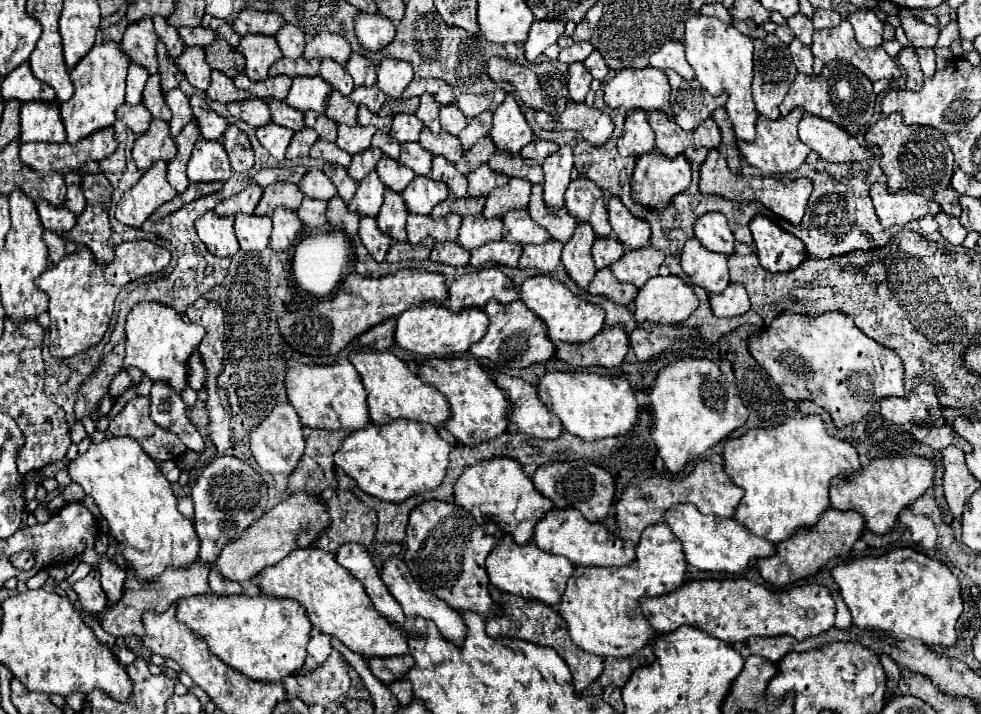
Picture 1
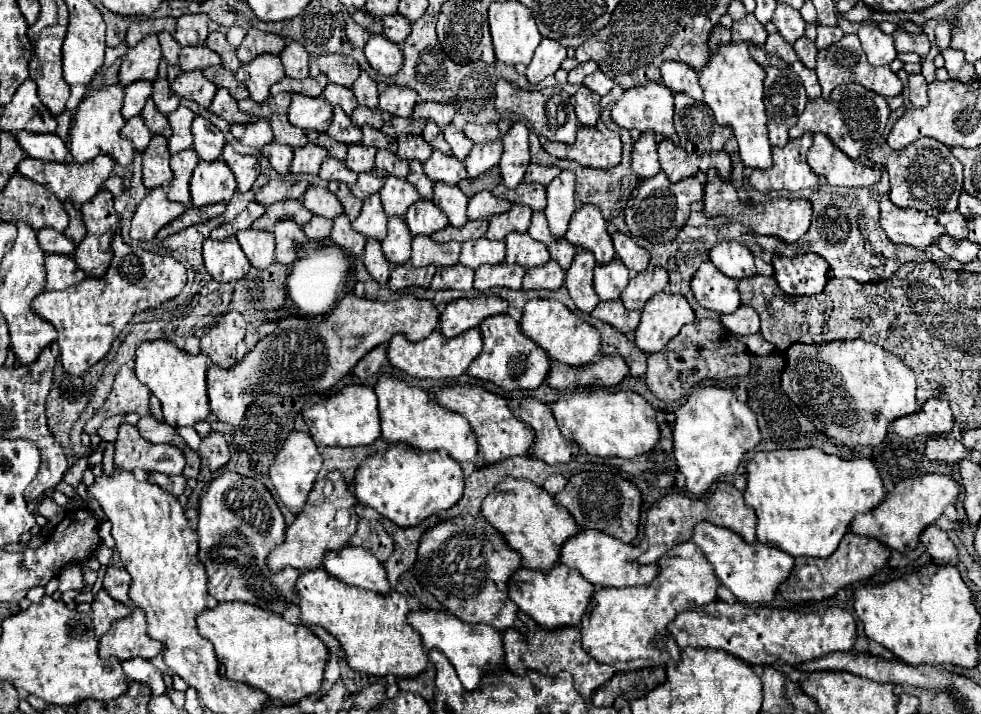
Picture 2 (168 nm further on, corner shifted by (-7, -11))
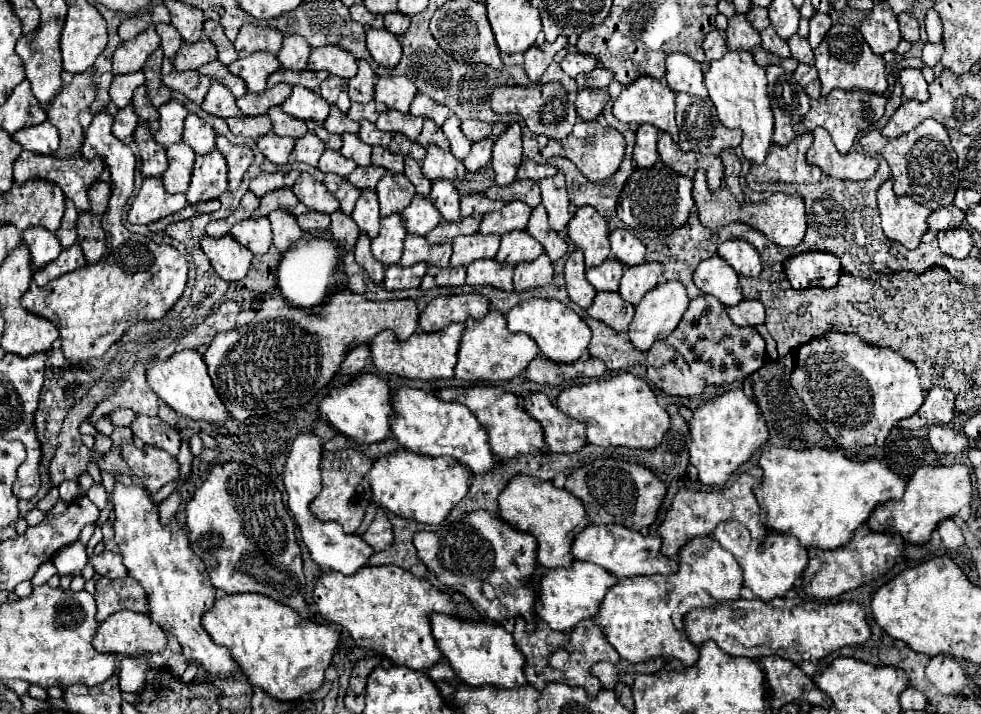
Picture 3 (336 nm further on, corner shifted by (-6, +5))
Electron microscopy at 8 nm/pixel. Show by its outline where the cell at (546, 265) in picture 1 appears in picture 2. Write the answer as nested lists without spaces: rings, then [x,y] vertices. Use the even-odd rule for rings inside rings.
[[[554,260],[544,266],[530,268],[524,276],[522,290],[558,290],[564,284],[564,272]]]

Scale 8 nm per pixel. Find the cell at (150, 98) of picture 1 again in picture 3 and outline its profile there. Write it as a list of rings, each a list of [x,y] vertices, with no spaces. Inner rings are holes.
[[[139,86],[133,94],[133,106],[135,106],[135,112],[137,116],[143,120],[143,122],[149,122],[151,124],[151,132],[155,134],[159,130],[159,112],[155,106],[151,106],[151,100],[147,98],[147,88],[145,86]]]

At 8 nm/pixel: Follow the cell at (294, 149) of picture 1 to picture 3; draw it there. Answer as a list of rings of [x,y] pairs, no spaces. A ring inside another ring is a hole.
[[[307,132],[303,138],[297,140],[297,144],[295,144],[293,152],[291,152],[291,160],[307,162],[311,166],[317,166],[317,160],[323,154],[323,150],[325,150],[323,140],[319,140],[315,134]]]

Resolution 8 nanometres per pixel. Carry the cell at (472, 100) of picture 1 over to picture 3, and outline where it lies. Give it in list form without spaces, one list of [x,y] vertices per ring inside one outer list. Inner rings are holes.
[[[463,120],[461,122],[461,128],[465,132],[465,136],[471,140],[471,142],[477,142],[481,138],[497,138],[503,130],[505,130],[505,124],[503,122],[481,122],[481,120]]]

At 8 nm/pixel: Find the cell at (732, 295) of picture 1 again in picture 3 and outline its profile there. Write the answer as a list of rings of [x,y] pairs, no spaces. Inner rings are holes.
[[[741,300],[737,306],[727,308],[727,314],[739,326],[757,326],[765,322],[765,308],[759,300]]]

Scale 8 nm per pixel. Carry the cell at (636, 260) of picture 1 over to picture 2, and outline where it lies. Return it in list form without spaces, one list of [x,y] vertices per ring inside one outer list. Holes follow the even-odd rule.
[[[650,266],[648,270],[636,274],[630,280],[630,284],[622,292],[620,300],[622,300],[624,308],[628,308],[628,310],[642,310],[644,304],[648,302],[648,298],[662,292],[666,288],[666,284],[668,284],[668,272],[664,268]]]

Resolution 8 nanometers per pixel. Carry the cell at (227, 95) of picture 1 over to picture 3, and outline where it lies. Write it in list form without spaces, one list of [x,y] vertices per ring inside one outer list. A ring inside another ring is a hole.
[[[217,80],[211,82],[211,88],[201,104],[201,108],[213,116],[219,118],[229,118],[229,116],[243,116],[243,112],[235,104],[235,96],[227,92],[227,86],[219,84]]]

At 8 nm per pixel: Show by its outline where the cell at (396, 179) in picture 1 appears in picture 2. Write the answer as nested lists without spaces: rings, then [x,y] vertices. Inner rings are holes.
[[[388,176],[384,188],[380,190],[380,200],[388,216],[404,216],[410,204],[416,204],[420,200],[420,194],[406,180]]]

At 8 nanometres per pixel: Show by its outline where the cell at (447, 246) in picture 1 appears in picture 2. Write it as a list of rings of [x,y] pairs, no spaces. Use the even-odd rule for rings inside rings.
[[[460,264],[452,268],[438,268],[434,274],[430,288],[432,290],[472,290],[472,280],[474,280],[474,270],[464,268]]]

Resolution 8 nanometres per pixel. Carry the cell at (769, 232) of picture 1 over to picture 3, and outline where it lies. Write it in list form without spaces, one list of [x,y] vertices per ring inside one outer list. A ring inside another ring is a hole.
[[[809,250],[791,256],[783,262],[783,270],[793,288],[823,286],[831,288],[841,276],[841,262],[835,254],[823,250]]]

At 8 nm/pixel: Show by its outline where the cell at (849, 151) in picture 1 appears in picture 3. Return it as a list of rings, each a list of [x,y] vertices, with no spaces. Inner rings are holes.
[[[825,128],[813,130],[813,144],[807,150],[807,162],[819,166],[825,174],[841,180],[867,180],[877,170],[877,160],[863,152],[839,154]]]

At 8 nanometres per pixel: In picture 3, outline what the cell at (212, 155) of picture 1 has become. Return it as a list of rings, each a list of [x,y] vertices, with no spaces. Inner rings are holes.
[[[213,150],[211,154],[195,158],[191,186],[185,196],[189,204],[213,200],[227,190],[227,184],[227,160],[219,150]]]

